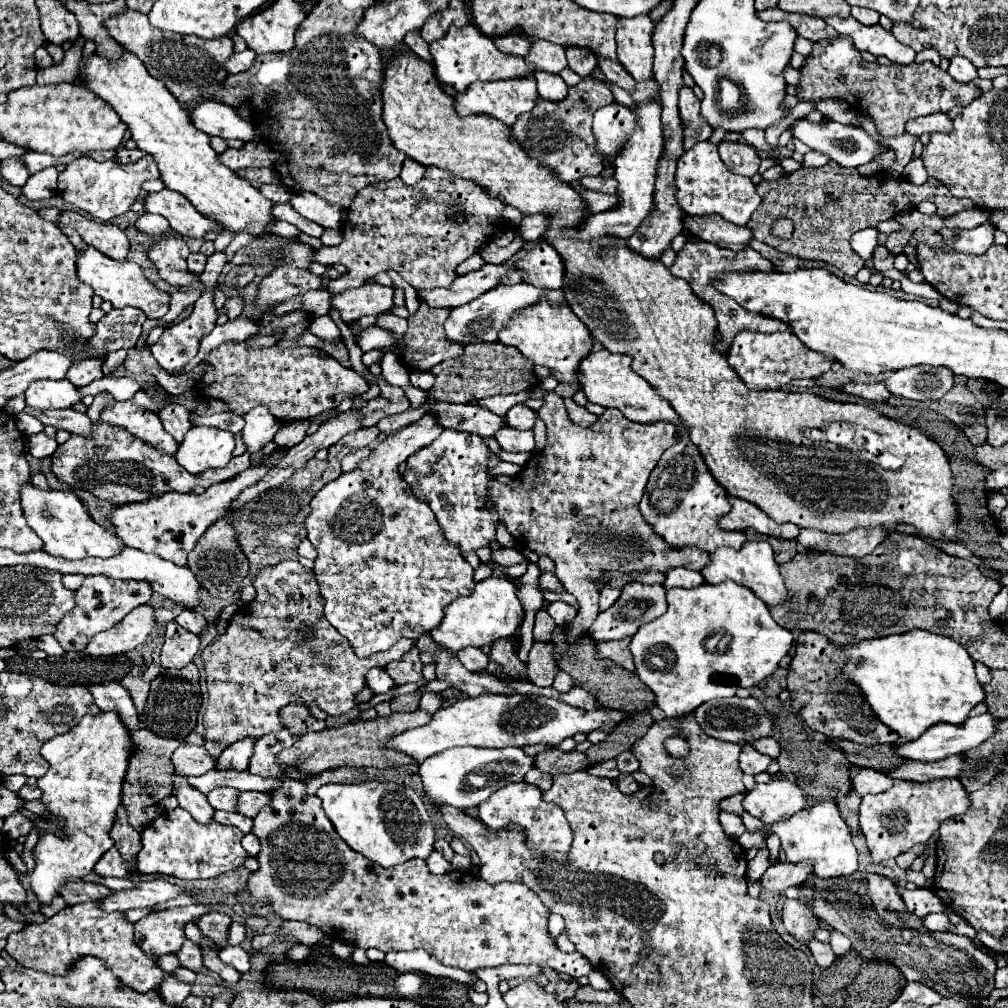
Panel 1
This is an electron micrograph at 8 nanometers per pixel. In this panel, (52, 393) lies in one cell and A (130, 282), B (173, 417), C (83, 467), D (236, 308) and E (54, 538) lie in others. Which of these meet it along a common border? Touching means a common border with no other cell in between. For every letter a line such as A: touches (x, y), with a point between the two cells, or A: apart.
A: apart
B: apart
C: apart
D: apart
E: apart

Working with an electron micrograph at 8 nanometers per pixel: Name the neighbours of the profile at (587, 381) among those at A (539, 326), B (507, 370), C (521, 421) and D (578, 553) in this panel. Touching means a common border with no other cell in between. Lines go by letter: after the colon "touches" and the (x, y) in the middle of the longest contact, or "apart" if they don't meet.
A: touches (579, 369)
B: apart
C: apart
D: touches (635, 421)

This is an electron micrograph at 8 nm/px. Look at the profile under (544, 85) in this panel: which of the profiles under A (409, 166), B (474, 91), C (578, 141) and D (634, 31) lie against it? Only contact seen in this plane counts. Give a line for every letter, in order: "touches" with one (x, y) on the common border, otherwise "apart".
A: apart
B: touches (536, 85)
C: touches (555, 101)
D: apart

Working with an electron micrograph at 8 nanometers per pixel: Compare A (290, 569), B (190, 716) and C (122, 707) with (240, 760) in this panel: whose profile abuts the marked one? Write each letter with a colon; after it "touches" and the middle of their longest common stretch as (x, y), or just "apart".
A: touches (235, 742)
B: apart
C: apart

